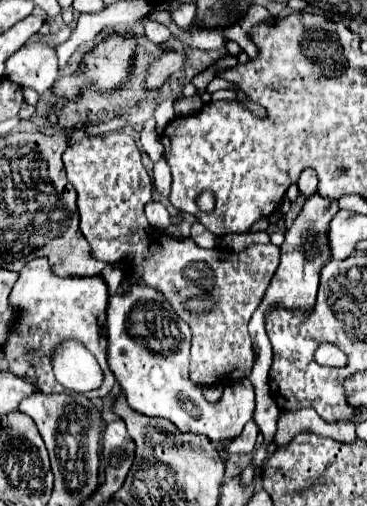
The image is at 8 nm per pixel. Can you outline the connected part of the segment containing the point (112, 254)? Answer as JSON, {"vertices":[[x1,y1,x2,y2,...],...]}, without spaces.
{"vertices":[[112,133,108,137,82,139,80,143,70,145,62,155,68,181,74,185,80,213,80,231,90,243,90,257,100,259,108,265,126,263,128,275,122,279,122,291,126,293,132,283,142,281,148,287,158,289,164,299,172,305,178,319,186,321,192,329,192,347,190,347,190,381,192,383,230,383,232,379,248,377,248,371,254,363,252,341,248,335,248,319,258,309,268,289,268,283,278,267,280,249,272,243,252,245,242,253,228,253,226,249,200,249,190,237,176,239,166,233,160,233,150,227,144,215,144,205,152,201,154,185,142,165,140,151,130,135]]}

